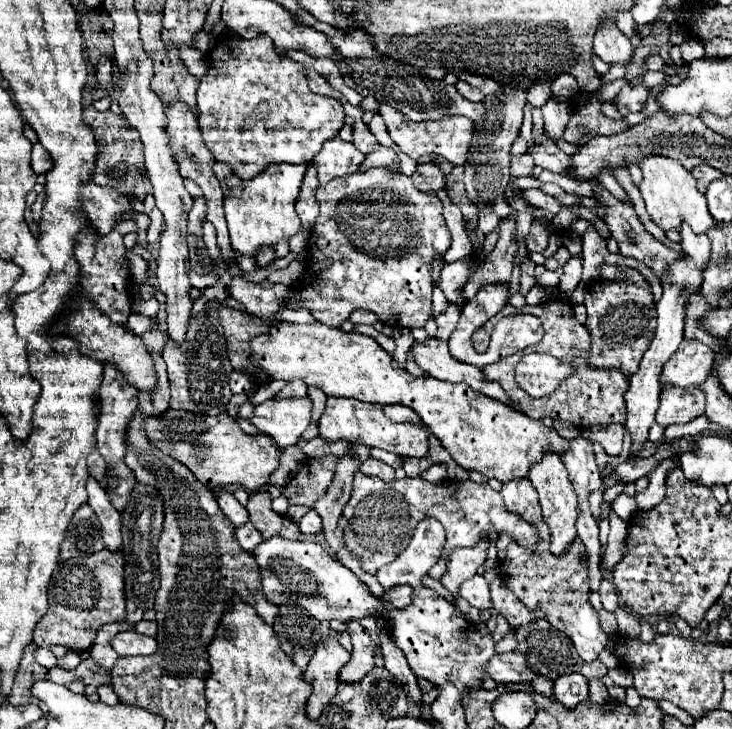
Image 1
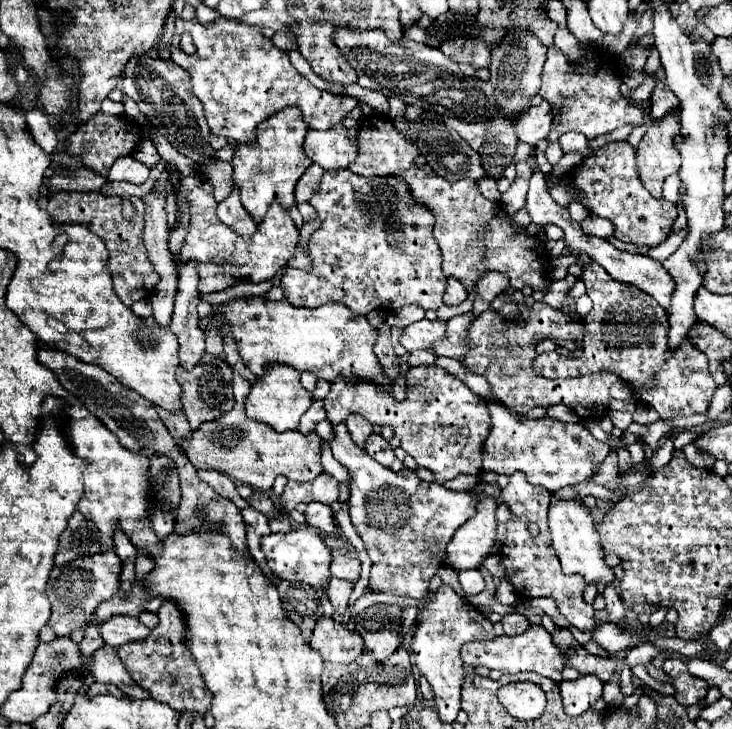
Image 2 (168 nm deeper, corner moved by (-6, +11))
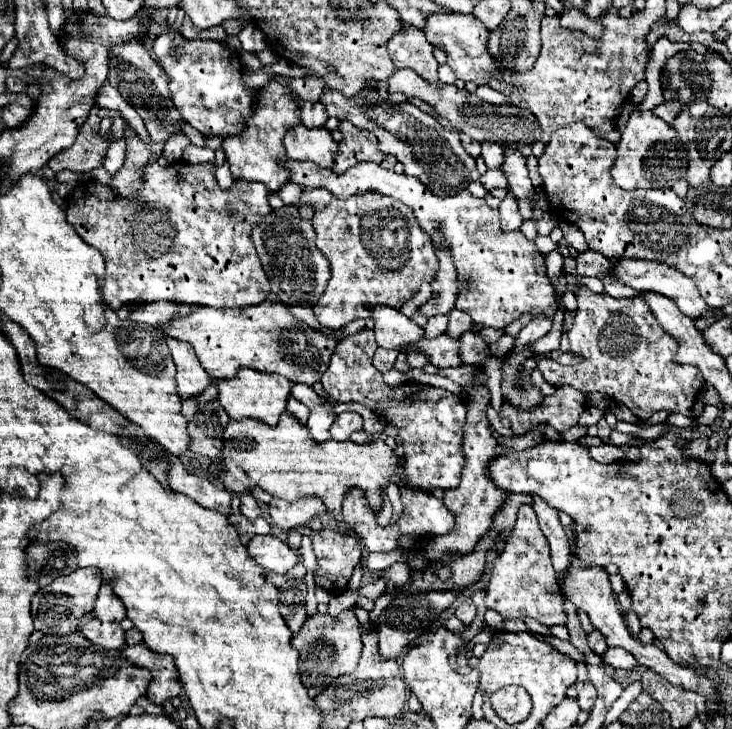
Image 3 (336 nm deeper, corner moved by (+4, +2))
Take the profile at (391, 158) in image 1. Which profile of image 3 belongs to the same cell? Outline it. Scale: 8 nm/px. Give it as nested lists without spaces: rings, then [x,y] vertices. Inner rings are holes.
[[[348,121],[340,123],[340,131],[344,133],[342,141],[340,141],[340,151],[338,151],[338,161],[334,165],[334,173],[344,173],[346,169],[364,163],[364,161],[372,161],[376,165],[382,165],[384,169],[394,169],[396,165],[396,157],[384,155],[380,151],[380,145],[375,136],[368,131],[360,131],[356,127],[352,127]]]

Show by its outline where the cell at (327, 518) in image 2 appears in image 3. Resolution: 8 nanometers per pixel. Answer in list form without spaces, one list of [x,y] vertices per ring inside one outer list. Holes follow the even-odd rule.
[[[304,527],[304,533],[310,535],[318,559],[316,583],[332,595],[344,593],[354,567],[362,559],[362,547],[358,539],[330,529],[314,531],[310,527]]]

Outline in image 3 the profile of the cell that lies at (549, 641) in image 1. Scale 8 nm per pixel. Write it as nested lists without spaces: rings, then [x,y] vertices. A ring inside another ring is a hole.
[[[578,681],[576,683],[576,691],[578,691],[578,695],[580,695],[580,709],[584,709],[584,711],[590,711],[592,707],[594,707],[594,699],[596,699],[596,689],[594,689],[594,685],[590,683],[590,681],[586,681],[586,683],[582,683],[582,681]]]

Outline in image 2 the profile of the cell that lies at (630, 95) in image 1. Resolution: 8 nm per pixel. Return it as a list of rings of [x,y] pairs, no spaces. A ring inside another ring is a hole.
[[[658,82],[650,102],[652,102],[654,118],[662,118],[664,114],[670,112],[670,108],[680,108],[680,102],[676,100],[676,96],[672,96],[672,90],[664,82]]]

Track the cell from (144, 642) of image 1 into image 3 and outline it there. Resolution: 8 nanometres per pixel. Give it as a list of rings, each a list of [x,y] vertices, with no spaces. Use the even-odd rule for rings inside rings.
[[[90,619],[80,625],[80,633],[92,641],[94,645],[106,647],[106,649],[122,649],[126,647],[124,629],[118,623],[102,623],[98,619]]]

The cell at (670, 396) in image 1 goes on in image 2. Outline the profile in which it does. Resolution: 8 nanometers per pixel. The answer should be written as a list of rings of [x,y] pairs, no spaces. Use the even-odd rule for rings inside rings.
[[[596,262],[584,266],[582,282],[586,284],[586,294],[594,302],[594,308],[584,318],[582,354],[574,360],[564,358],[556,351],[540,354],[534,362],[534,370],[544,378],[574,378],[588,372],[616,372],[634,388],[652,384],[650,378],[652,372],[656,372],[656,386],[652,390],[648,388],[648,392],[640,398],[646,406],[654,408],[662,418],[706,412],[716,390],[708,370],[708,358],[694,348],[688,338],[680,342],[680,348],[668,352],[668,314],[664,308],[636,286],[612,280]]]

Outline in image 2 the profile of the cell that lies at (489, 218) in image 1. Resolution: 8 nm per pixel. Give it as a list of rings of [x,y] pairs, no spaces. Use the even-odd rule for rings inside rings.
[[[480,178],[478,180],[478,184],[480,184],[480,192],[484,194],[484,198],[488,198],[488,200],[492,200],[492,202],[500,202],[500,192],[498,192],[498,188],[496,188],[496,180],[492,180],[492,178]]]

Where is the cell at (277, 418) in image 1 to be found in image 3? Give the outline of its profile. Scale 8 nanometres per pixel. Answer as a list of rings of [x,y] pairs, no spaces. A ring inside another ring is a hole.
[[[240,369],[238,377],[218,381],[218,401],[230,415],[230,419],[258,419],[270,427],[278,425],[280,415],[286,411],[286,403],[290,397],[292,383],[276,373],[262,373],[254,369]]]

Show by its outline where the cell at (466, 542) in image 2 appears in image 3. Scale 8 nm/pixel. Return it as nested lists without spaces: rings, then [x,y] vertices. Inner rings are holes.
[[[478,375],[478,379],[466,387],[468,391],[468,417],[466,417],[466,441],[464,441],[464,453],[466,453],[466,469],[462,471],[462,481],[454,489],[444,491],[444,505],[450,507],[452,513],[456,513],[456,527],[446,537],[434,537],[434,541],[428,541],[422,545],[426,557],[430,561],[444,561],[444,557],[456,557],[456,555],[470,555],[478,541],[486,535],[486,531],[492,525],[492,515],[504,501],[504,491],[494,487],[490,477],[486,477],[486,461],[490,457],[496,457],[502,453],[502,447],[492,437],[488,429],[488,417],[486,417],[486,405],[490,403],[488,387],[486,387],[486,375]]]

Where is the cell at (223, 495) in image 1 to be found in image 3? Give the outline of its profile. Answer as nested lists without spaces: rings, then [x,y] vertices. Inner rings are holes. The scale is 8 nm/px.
[[[172,463],[170,467],[172,469],[168,469],[168,483],[174,491],[187,495],[208,509],[216,509],[222,515],[230,515],[232,495],[222,487],[221,482],[209,481],[191,474],[186,469],[176,469],[180,467],[178,463]]]

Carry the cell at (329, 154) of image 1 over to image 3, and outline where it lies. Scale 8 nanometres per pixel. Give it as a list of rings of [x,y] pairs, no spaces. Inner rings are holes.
[[[296,125],[284,137],[286,155],[296,161],[310,161],[318,167],[332,169],[334,157],[338,153],[338,143],[332,139],[328,129],[306,129],[304,125]]]

